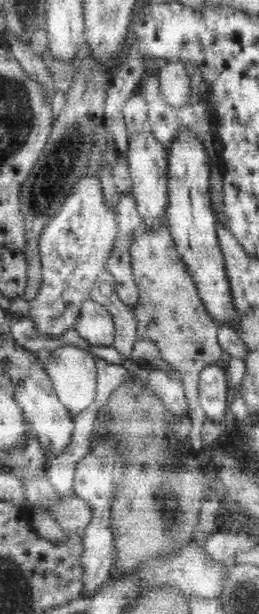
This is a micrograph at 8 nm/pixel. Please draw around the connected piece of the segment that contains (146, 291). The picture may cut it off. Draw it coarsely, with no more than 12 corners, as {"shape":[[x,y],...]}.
{"shape":[[166,225],[128,249],[136,340],[178,373],[198,454],[199,374],[221,360],[208,315]]}

